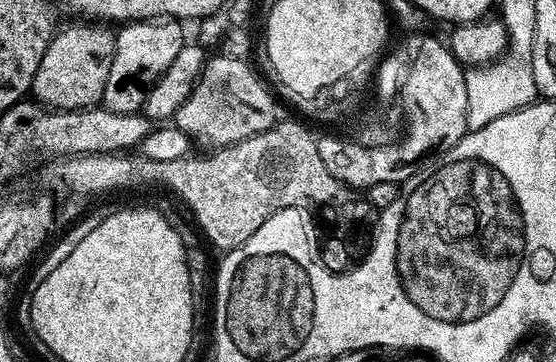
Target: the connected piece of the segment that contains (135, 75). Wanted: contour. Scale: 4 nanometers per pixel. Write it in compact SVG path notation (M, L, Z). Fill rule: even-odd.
M141 20L121 25L115 31L116 51L114 64L110 64L110 77L106 79L106 92L102 105L110 112L137 113L143 107L148 89L170 68L186 45L184 30L176 20Z

